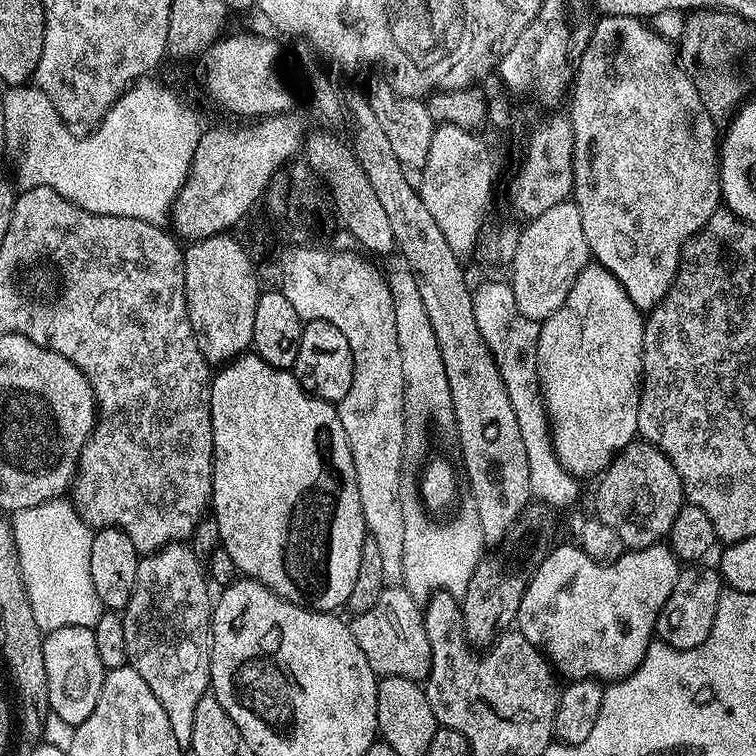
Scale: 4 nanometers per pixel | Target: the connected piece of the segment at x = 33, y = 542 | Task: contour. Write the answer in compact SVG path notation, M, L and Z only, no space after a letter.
M57 498L42 502L38 506L11 513L10 519L22 578L26 582L26 594L40 631L47 634L62 626L92 629L106 609L90 578L93 529L78 515L71 499Z

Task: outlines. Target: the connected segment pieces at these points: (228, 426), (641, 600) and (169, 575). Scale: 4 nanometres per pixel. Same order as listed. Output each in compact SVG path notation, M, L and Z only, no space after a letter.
M255 354L237 356L219 369L211 377L208 393L210 394L210 422L214 434L214 474L212 475L211 515L218 522L220 547L234 558L237 573L247 579L264 584L274 594L278 594L291 604L301 604L316 612L335 613L336 608L343 609L350 598L350 590L358 575L358 562L362 559L362 546L366 535L362 505L359 502L358 483L354 474L354 461L350 454L350 445L346 432L339 421L337 405L327 400L320 400L304 391L291 371L275 368Z
M664 542L625 551L618 559L607 562L590 558L575 543L558 544L529 575L516 615L518 631L548 657L561 677L568 676L569 681L591 677L599 682L615 682L629 676L642 662L654 639L656 619L678 580L681 561Z
M187 543L167 544L157 552L141 555L138 562L138 575L134 578L134 594L122 610L126 630L126 654L128 664L142 674L142 682L154 690L154 698L162 702L166 718L170 718L170 730L178 738L178 746L187 749L190 745L190 730L194 730L194 706L209 695L212 675L210 658L212 647L213 593L208 593L205 565L194 554Z

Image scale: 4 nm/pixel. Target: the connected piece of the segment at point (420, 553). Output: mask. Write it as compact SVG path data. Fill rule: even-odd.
M405 495L401 499L402 518L405 519L403 587L417 602L427 601L433 592L449 592L454 597L463 597L466 586L470 586L470 574L474 574L482 555L482 541L477 529L464 520L452 520L444 525L431 524L423 503L412 496Z

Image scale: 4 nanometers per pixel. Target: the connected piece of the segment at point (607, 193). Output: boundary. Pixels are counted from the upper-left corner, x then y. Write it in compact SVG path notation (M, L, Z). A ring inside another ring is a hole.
M601 15L599 19L593 23L592 37L586 42L584 49L580 51L580 55L574 64L574 75L570 85L570 97L572 101L568 104L566 109L566 115L570 126L572 127L572 195L571 199L575 200L578 206L578 214L582 214L582 234L586 234L586 246L590 253L591 259L603 266L606 270L610 270L610 274L614 274L614 278L623 286L626 290L626 294L630 298L630 302L634 302L634 306L641 310L651 310L660 303L662 297L668 293L668 289L671 288L673 280L676 279L676 269L679 265L682 255L682 243L680 240L687 241L689 238L696 235L697 232L703 228L704 223L707 222L708 217L712 215L714 207L718 202L718 128L716 132L716 126L712 122L714 120L713 115L709 112L702 102L698 90L694 86L694 82L690 77L685 74L684 69L680 67L678 63L677 53L674 51L673 45L669 41L665 40L655 27L651 23L645 22L639 16L606 16Z

